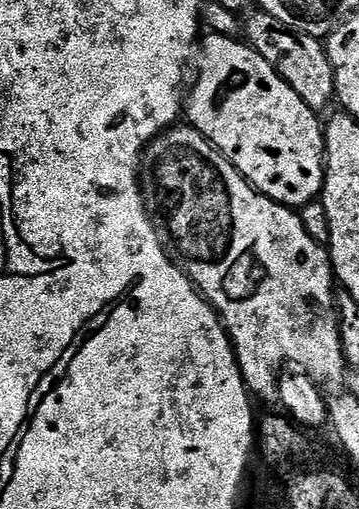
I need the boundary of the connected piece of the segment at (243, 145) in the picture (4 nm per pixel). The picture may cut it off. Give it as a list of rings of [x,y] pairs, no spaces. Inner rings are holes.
[[[208,33],[206,37],[201,42],[203,67],[199,70],[199,79],[191,95],[188,93],[185,98],[186,121],[200,130],[204,138],[222,152],[260,194],[292,208],[302,208],[316,201],[323,193],[325,177],[325,130],[321,122],[319,126],[320,115],[310,110],[305,100],[285,84],[269,60],[248,46],[246,41],[215,33]]]

